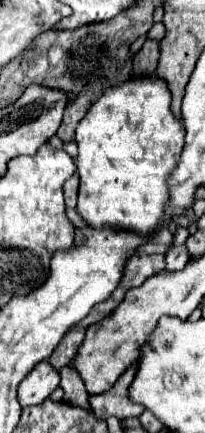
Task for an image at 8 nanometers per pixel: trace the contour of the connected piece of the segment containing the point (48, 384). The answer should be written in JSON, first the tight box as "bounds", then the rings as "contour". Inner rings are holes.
{"bounds":[19,361,59,407],"contour":[[[43,361],[35,365],[35,369],[21,381],[19,385],[19,403],[23,407],[43,403],[55,389],[59,387],[59,371],[49,363]]]}

